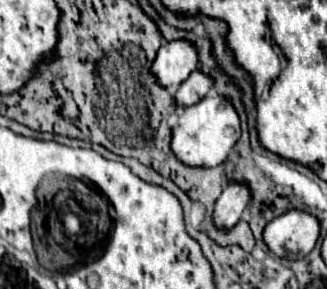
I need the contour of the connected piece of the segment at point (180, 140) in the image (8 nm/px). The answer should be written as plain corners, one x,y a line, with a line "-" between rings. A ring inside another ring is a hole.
216,93
206,95
198,105
184,107
182,117
180,111
170,121
172,127
172,153
176,159
180,159
188,167
216,167
224,161
228,161
230,149
240,139
240,121
232,105

